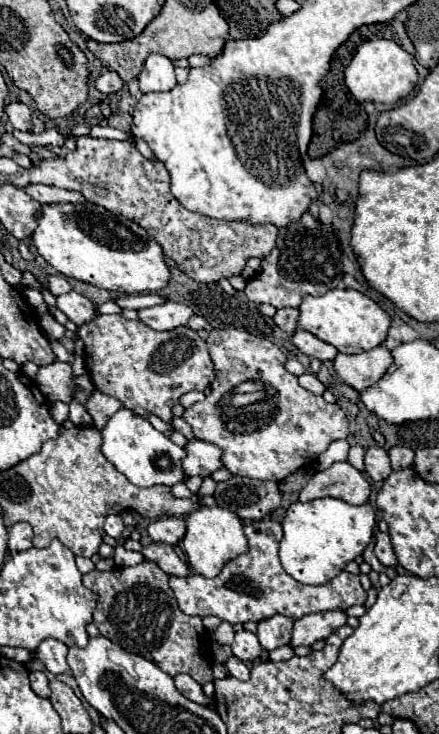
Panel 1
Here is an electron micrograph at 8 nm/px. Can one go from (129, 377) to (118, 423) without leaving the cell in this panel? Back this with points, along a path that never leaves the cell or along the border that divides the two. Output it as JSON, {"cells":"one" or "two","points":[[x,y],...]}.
{"cells":"two","points":[[123,408],[131,410],[133,414],[139,415],[141,418],[147,419],[149,421]]}

